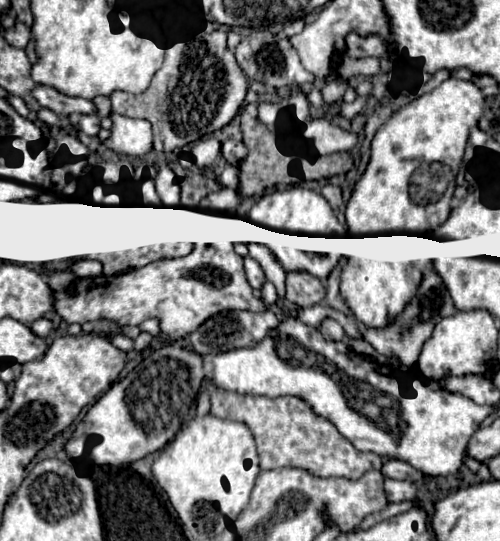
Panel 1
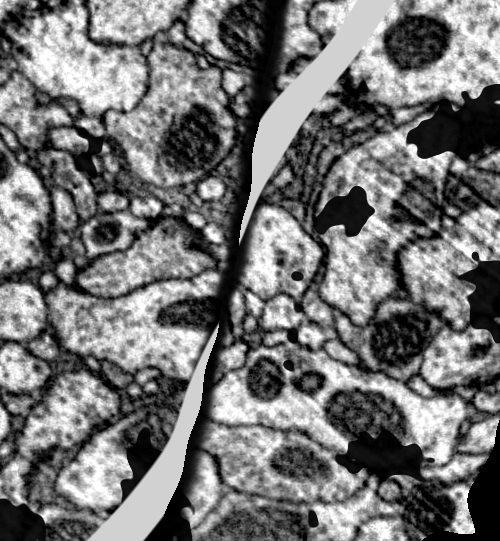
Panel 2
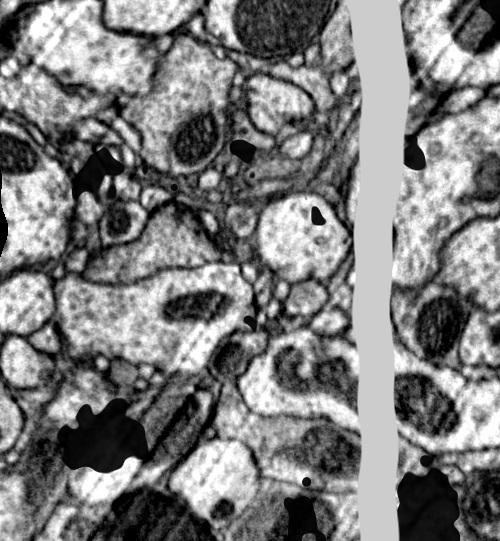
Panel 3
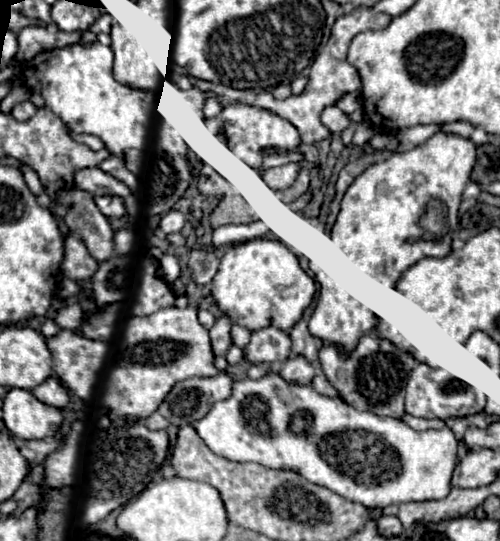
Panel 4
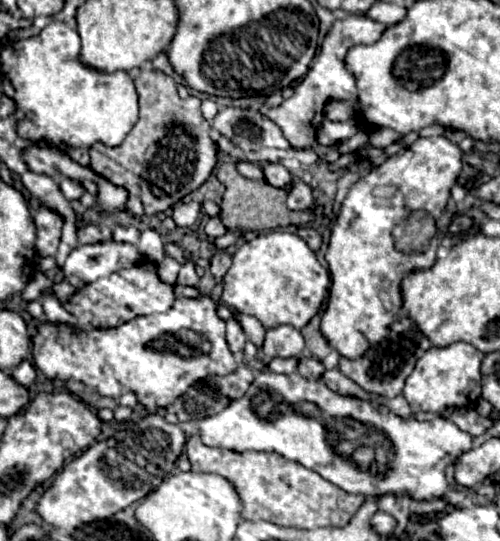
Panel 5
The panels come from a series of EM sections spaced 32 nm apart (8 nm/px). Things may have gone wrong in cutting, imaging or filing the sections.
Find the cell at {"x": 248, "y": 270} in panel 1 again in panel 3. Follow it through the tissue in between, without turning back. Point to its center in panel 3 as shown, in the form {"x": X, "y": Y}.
{"x": 264, "y": 290}

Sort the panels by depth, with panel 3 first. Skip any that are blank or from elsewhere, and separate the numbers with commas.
3, 4, 2, 5, 1

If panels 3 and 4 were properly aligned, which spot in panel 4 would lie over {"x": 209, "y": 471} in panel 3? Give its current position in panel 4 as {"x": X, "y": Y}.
{"x": 165, "y": 512}

